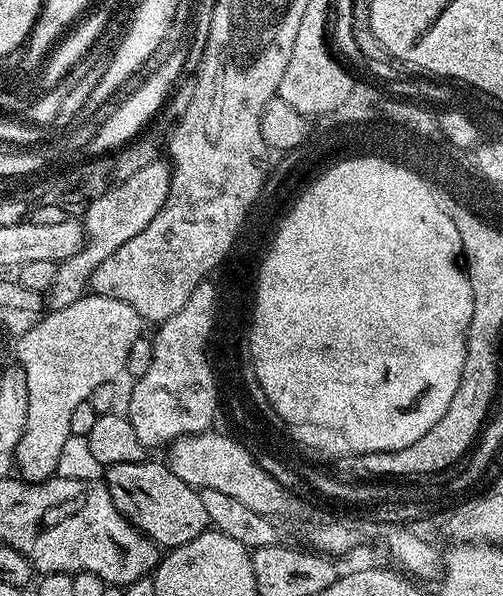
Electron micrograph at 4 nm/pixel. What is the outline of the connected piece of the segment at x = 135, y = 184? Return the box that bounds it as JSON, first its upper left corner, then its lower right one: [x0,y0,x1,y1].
[46,158,172,309]

